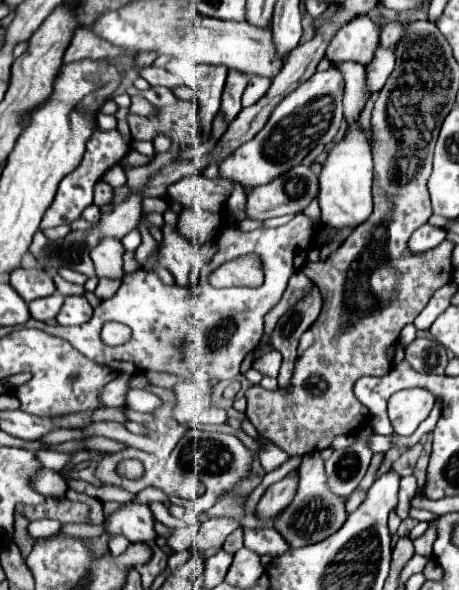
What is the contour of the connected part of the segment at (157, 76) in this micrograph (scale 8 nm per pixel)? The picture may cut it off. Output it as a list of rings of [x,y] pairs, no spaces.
[[[157,66],[143,68],[141,76],[143,76],[151,86],[167,86],[167,88],[179,86],[179,78],[173,76],[173,74],[169,74],[165,68],[157,68]]]

